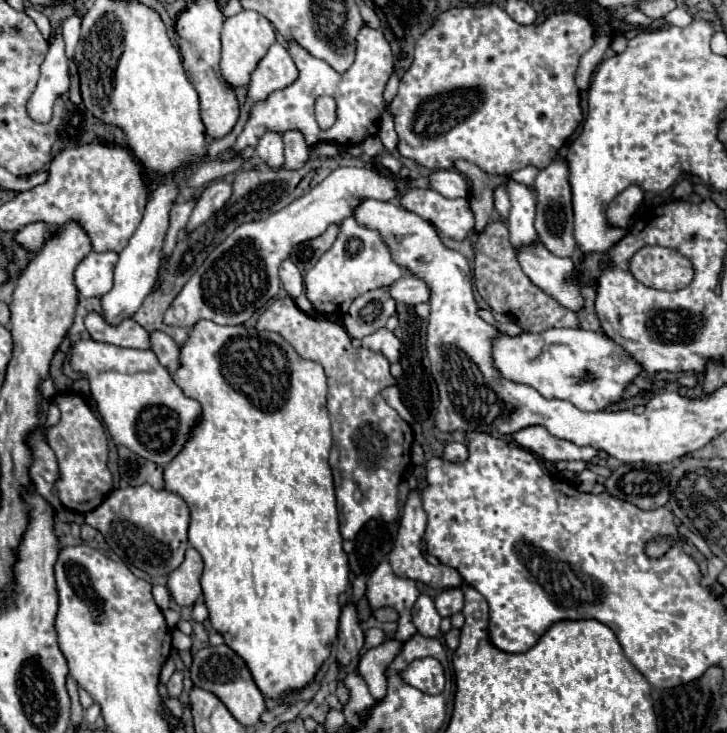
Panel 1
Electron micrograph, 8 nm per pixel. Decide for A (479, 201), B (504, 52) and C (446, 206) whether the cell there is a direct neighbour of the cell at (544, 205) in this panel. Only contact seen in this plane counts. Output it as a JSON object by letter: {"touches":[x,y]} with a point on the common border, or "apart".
{"A":"apart","B":{"touches":[548,165]},"C":"apart"}

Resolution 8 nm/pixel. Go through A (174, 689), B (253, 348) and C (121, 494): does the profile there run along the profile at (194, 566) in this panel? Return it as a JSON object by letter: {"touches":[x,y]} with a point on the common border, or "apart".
{"A":"apart","B":{"touches":[203,568]},"C":{"touches":[180,563]}}

